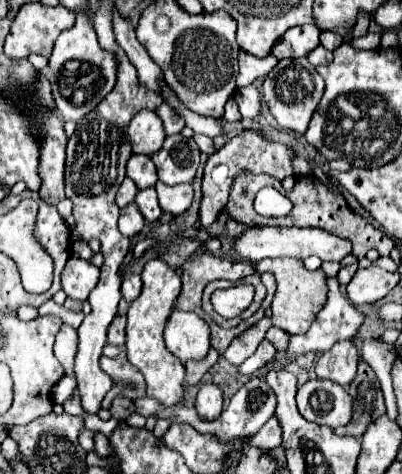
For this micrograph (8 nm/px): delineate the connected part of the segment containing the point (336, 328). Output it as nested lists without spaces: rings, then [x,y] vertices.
[[[328,278],[328,302],[326,306],[318,312],[318,318],[312,322],[310,330],[306,334],[300,334],[300,336],[290,336],[290,342],[288,342],[288,348],[284,352],[276,352],[274,360],[270,360],[268,364],[264,364],[256,376],[262,376],[270,370],[284,370],[290,362],[294,362],[298,356],[306,354],[306,352],[326,352],[330,350],[330,346],[334,346],[336,342],[340,340],[348,340],[356,334],[358,326],[364,322],[364,316],[362,312],[350,304],[350,300],[346,296],[340,294],[340,290],[336,288],[336,278]]]

